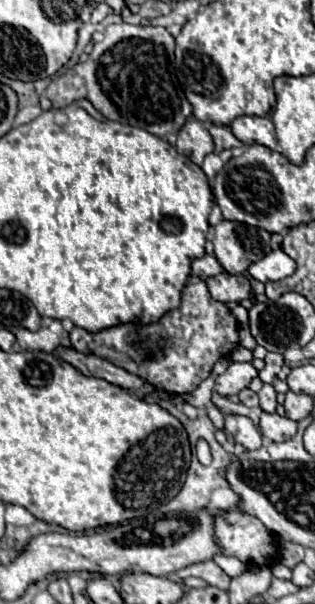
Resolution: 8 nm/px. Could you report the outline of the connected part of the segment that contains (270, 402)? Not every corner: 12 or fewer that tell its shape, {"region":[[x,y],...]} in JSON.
{"region":[[272,384],[260,388],[260,408],[272,414],[276,410],[276,390]]}

